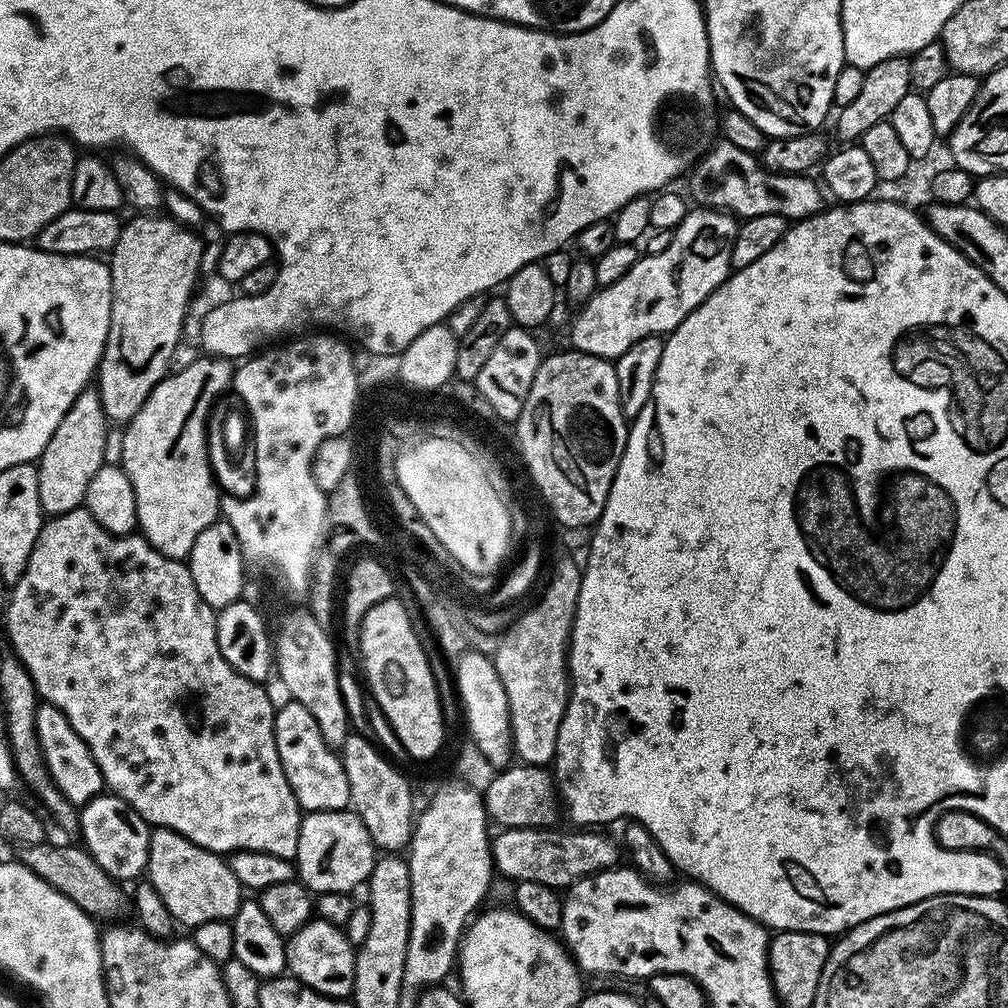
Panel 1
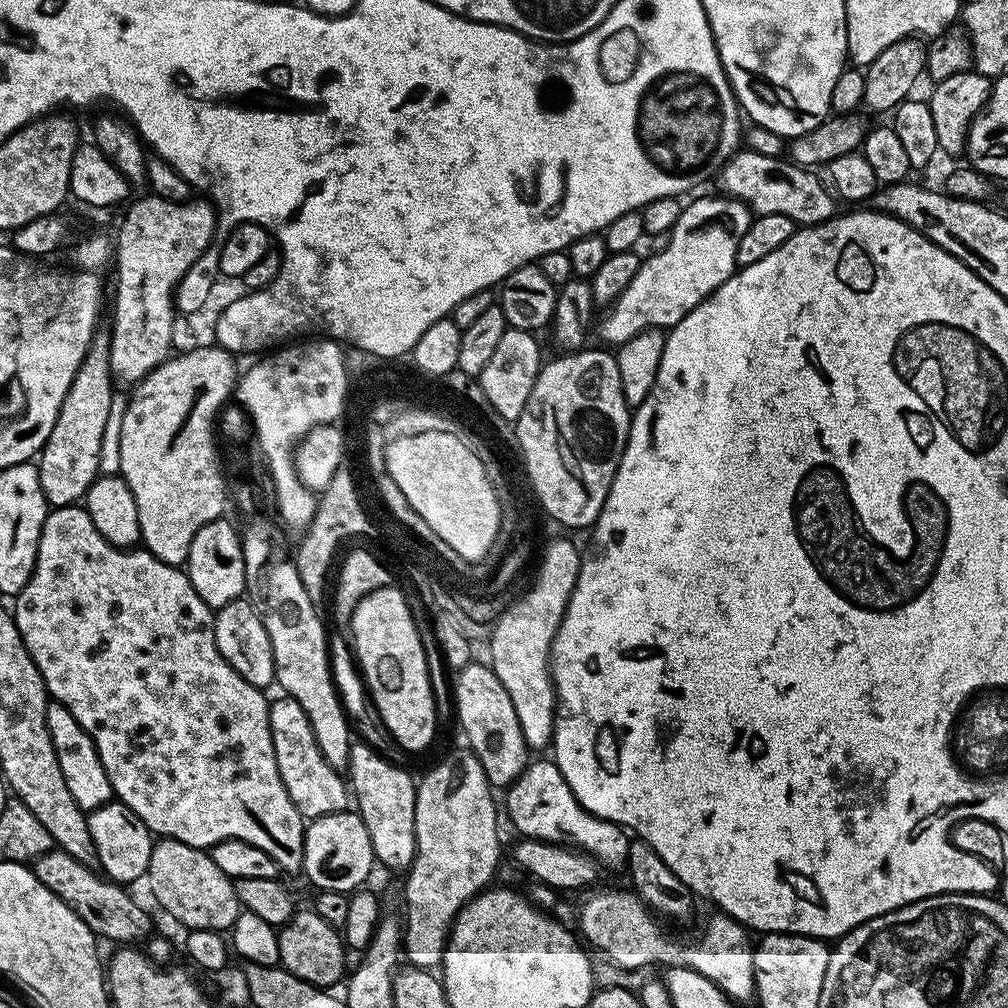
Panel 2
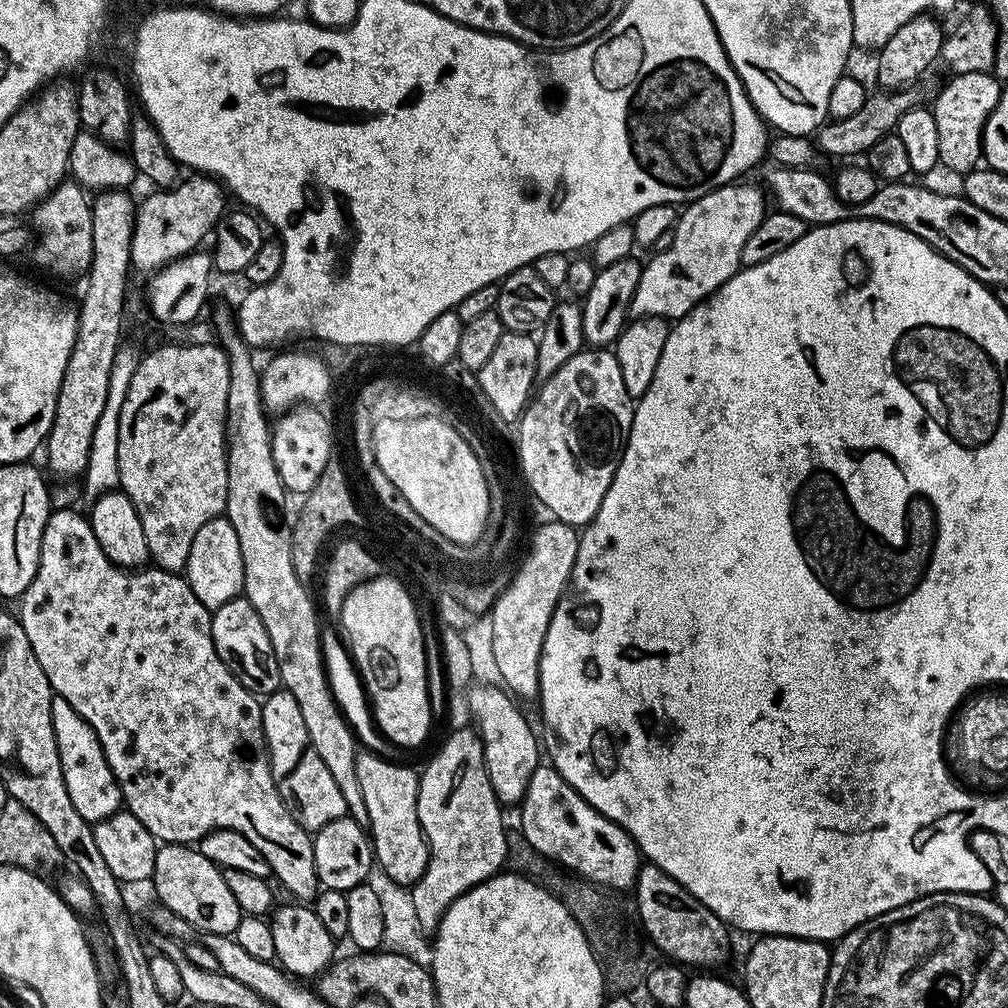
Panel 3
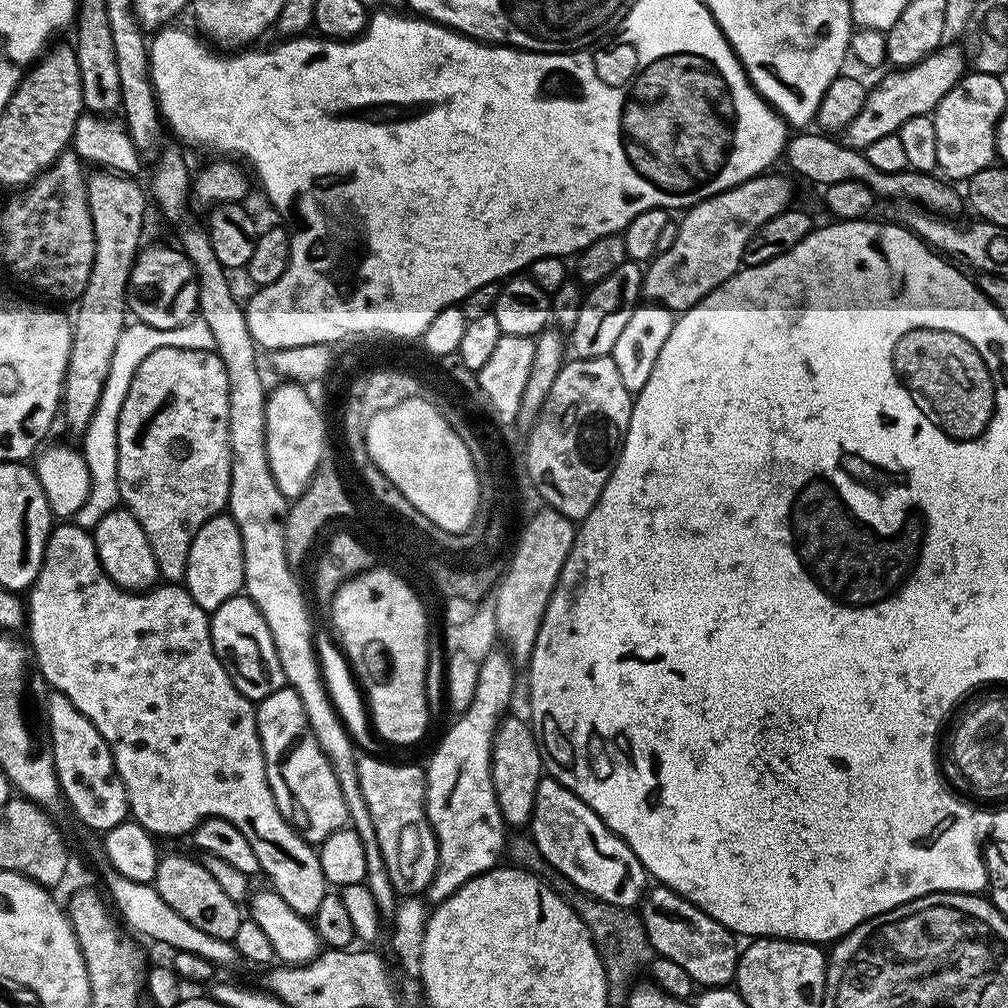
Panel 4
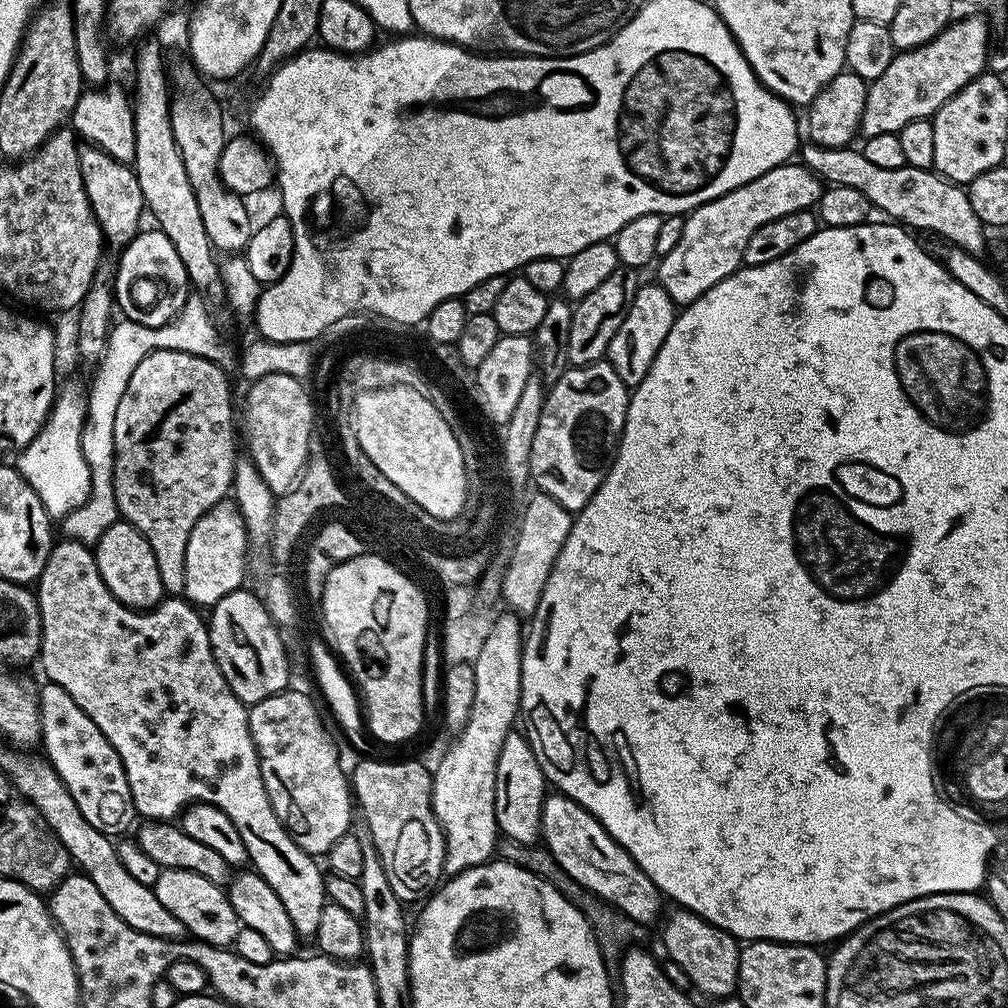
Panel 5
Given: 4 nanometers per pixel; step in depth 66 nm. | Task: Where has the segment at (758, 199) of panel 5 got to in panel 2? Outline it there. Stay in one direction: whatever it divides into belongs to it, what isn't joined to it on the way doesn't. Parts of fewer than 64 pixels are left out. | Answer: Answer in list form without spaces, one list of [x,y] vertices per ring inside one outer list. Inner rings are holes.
[[[723,194],[715,195],[692,200],[681,207],[680,217],[672,227],[670,244],[666,250],[651,253],[648,256],[649,260],[645,259],[641,263],[638,274],[630,278],[630,286],[626,286],[626,290],[622,290],[622,294],[612,301],[605,311],[609,312],[601,318],[600,336],[606,343],[619,346],[634,338],[634,334],[645,332],[648,328],[671,330],[686,313],[697,308],[715,288],[722,286],[722,282],[729,280],[733,272],[737,271],[738,238],[746,234],[754,219],[754,213],[741,200],[734,200],[731,196]]]

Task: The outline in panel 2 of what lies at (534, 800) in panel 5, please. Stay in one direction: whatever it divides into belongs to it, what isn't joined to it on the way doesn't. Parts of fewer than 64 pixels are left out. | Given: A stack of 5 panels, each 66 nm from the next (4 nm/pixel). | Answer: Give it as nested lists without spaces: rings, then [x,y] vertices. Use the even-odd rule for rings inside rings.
[[[472,660],[457,671],[452,698],[454,712],[456,708],[460,722],[459,729],[468,736],[469,749],[478,757],[489,784],[498,790],[507,789],[524,772],[530,760],[530,749],[518,723],[518,714],[510,694],[494,674],[491,665]]]

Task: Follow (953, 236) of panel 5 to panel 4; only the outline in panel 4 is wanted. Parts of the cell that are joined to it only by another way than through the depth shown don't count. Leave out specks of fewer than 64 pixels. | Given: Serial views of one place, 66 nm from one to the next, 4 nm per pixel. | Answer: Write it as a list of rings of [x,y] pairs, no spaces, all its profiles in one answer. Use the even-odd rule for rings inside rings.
[[[800,130],[797,134],[789,135],[786,145],[786,160],[788,164],[804,180],[812,184],[820,184],[825,188],[835,182],[858,180],[870,186],[873,193],[885,200],[905,200],[916,203],[927,211],[935,212],[937,215],[954,216],[962,204],[962,198],[950,188],[947,183],[942,184],[935,175],[925,172],[915,172],[912,169],[904,169],[894,174],[886,174],[871,166],[866,161],[864,154],[859,149],[848,148],[840,143],[835,137],[821,134],[819,131]]]

